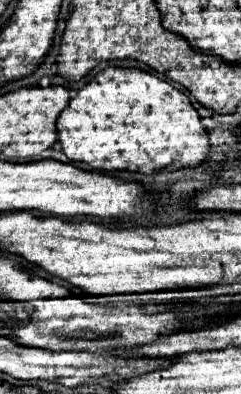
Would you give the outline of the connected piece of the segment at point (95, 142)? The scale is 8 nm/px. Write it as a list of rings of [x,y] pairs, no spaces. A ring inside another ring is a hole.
[[[118,66],[104,68],[90,84],[78,90],[58,118],[58,140],[62,152],[74,162],[86,162],[94,170],[128,170],[140,174],[152,174],[162,168],[194,168],[206,162],[210,152],[208,132],[186,94],[150,72]]]

